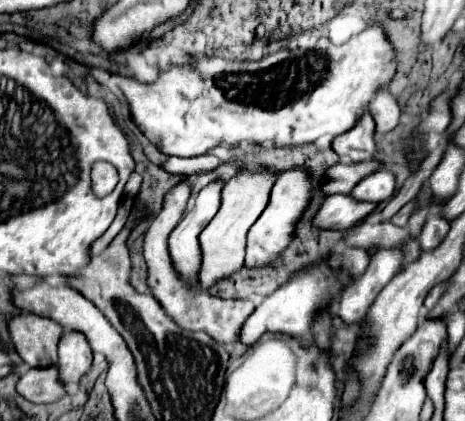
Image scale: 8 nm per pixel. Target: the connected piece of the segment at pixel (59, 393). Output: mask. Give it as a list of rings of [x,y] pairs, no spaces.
[[[30,368],[18,380],[16,392],[34,404],[50,404],[66,394],[66,388],[60,386],[56,378],[56,368]]]

